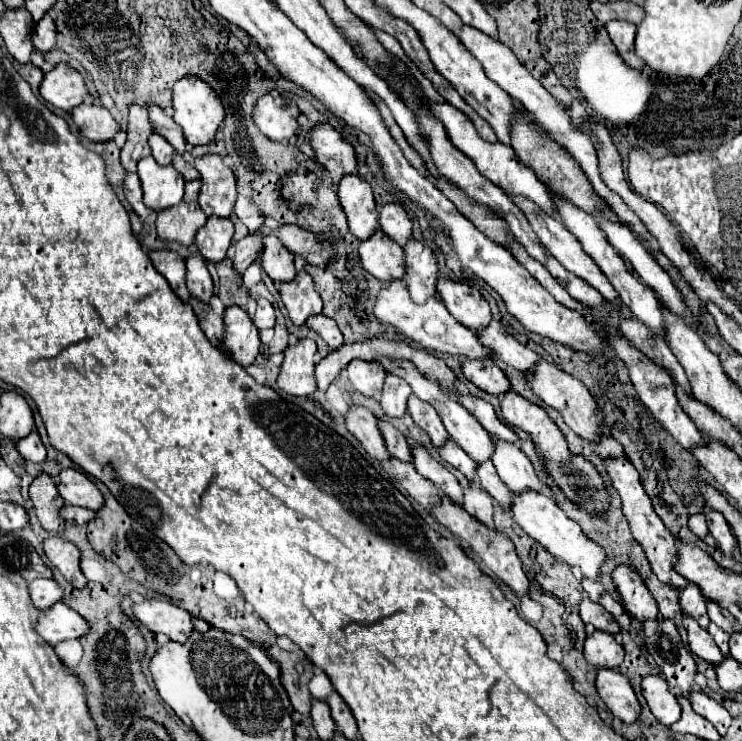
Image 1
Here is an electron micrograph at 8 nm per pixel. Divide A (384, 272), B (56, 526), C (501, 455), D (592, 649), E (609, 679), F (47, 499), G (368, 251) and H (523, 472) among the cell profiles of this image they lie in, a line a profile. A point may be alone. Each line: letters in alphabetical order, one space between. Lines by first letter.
A G
B F
C H
D
E

